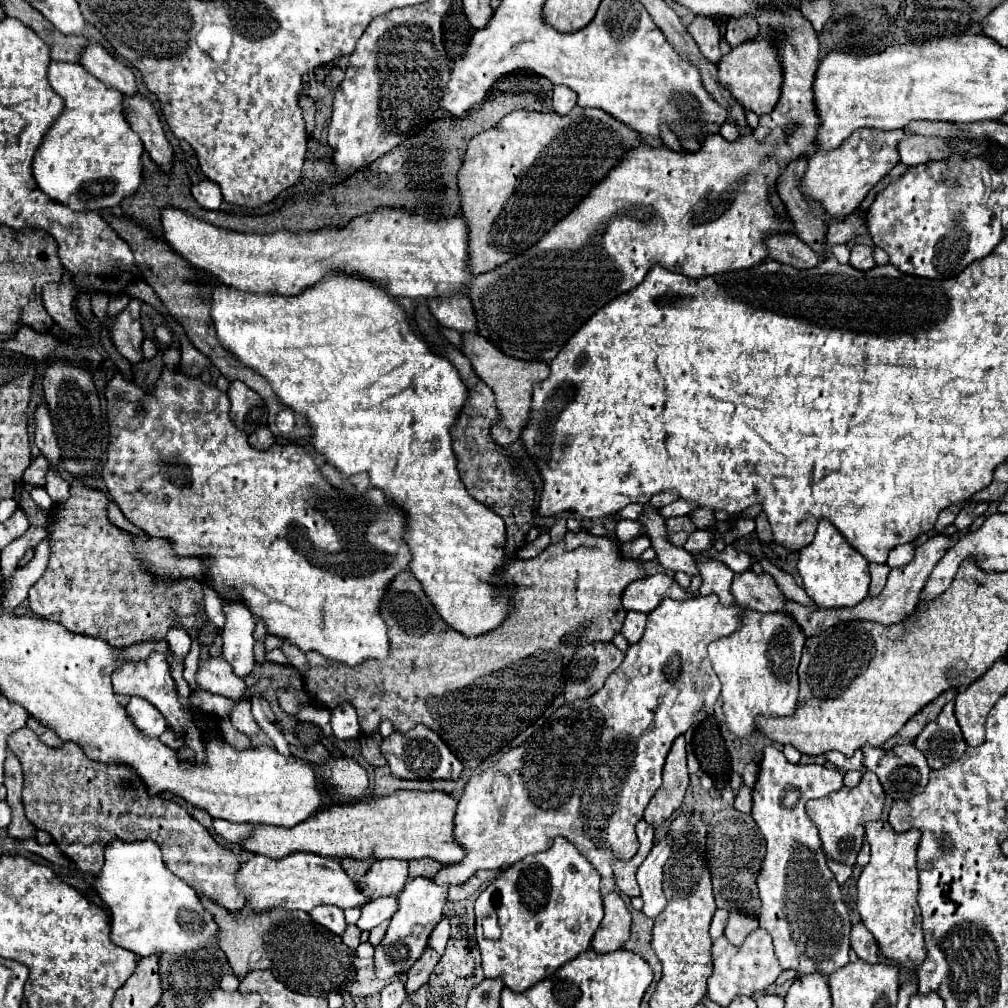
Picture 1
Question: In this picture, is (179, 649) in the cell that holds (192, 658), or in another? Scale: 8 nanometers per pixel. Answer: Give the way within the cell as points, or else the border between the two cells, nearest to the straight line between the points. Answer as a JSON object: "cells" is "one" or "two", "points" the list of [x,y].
{"cells":"two","points":[[191,638],[191,648],[184,660],[183,670],[183,678],[189,685],[191,692]]}

